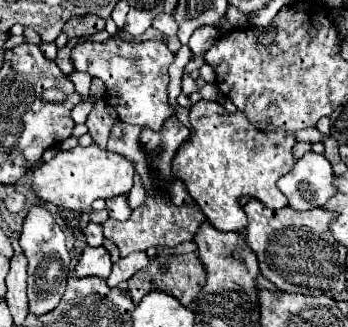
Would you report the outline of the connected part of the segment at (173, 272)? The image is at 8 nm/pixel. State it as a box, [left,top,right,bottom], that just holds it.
[129,252,205,306]

